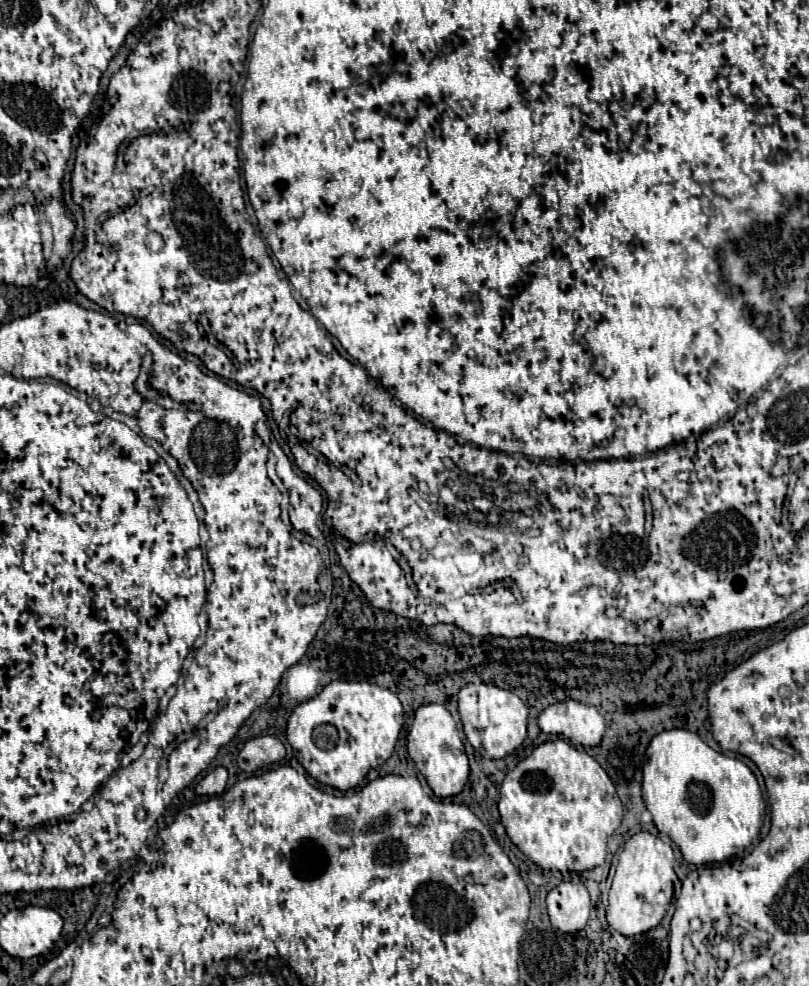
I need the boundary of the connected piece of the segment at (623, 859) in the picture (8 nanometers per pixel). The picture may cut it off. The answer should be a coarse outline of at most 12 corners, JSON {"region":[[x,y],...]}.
{"region":[[641,831],[619,855],[607,923],[633,937],[673,899],[671,845]]}

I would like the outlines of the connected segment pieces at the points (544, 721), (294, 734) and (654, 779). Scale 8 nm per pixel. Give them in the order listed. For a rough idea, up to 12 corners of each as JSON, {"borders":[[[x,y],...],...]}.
{"borders":[[[567,699],[537,719],[547,735],[595,747],[605,719],[595,707]],[[331,681],[287,741],[339,791],[385,763],[403,727],[389,689]],[[697,733],[655,735],[643,803],[693,865],[763,825],[751,769]]]}

